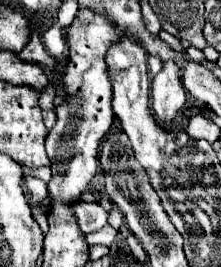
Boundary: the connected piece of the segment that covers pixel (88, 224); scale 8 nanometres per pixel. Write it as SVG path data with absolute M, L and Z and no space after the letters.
M78 202L74 206L74 212L76 212L76 218L78 218L80 230L84 234L90 234L90 232L96 232L96 230L108 226L108 212L100 204Z

